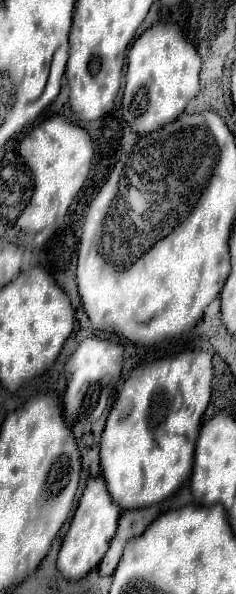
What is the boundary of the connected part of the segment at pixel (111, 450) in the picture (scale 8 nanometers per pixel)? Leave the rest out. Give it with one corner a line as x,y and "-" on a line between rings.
192,350
178,354
174,358
158,360
146,366
136,368
130,378
122,384
118,398
108,416
106,428
100,440
100,466
102,476
106,478
108,492
122,510
146,508
158,502
164,502
172,496
192,474
194,448
202,424
204,410
196,410
196,402
210,402
210,382
212,382
212,364
210,354
204,350

